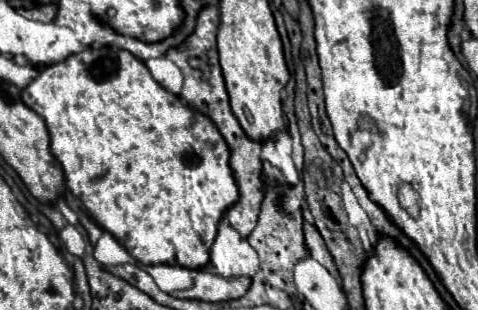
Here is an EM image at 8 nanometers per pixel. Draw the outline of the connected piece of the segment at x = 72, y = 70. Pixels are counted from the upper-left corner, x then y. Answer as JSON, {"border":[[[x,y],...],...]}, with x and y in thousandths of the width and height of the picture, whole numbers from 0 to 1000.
{"border":[[[190,148],[174,161],[169,174],[153,174],[136,187],[132,200],[90,219],[82,245],[44,297],[44,316],[65,355],[73,355],[94,387],[98,419],[107,432],[107,497],[132,535],[136,587],[144,613],[153,619],[153,632],[161,632],[178,658],[195,710],[215,742],[236,755],[262,794],[262,806],[282,832],[282,845],[303,858],[354,852],[354,858],[383,858],[400,871],[421,871],[433,852],[433,813],[441,806],[441,774],[450,774],[454,723],[471,697],[471,677],[483,658],[492,658],[492,645],[500,639],[500,613],[496,613],[487,555],[479,542],[479,477],[467,439],[458,432],[458,419],[450,413],[450,400],[433,374],[400,355],[391,335],[383,335],[374,310],[362,310],[358,297],[349,297],[337,271],[320,258],[320,245],[312,239],[308,213],[295,194],[287,194],[270,168],[257,168],[253,155],[241,155],[241,148],[224,148],[224,155]]]}

